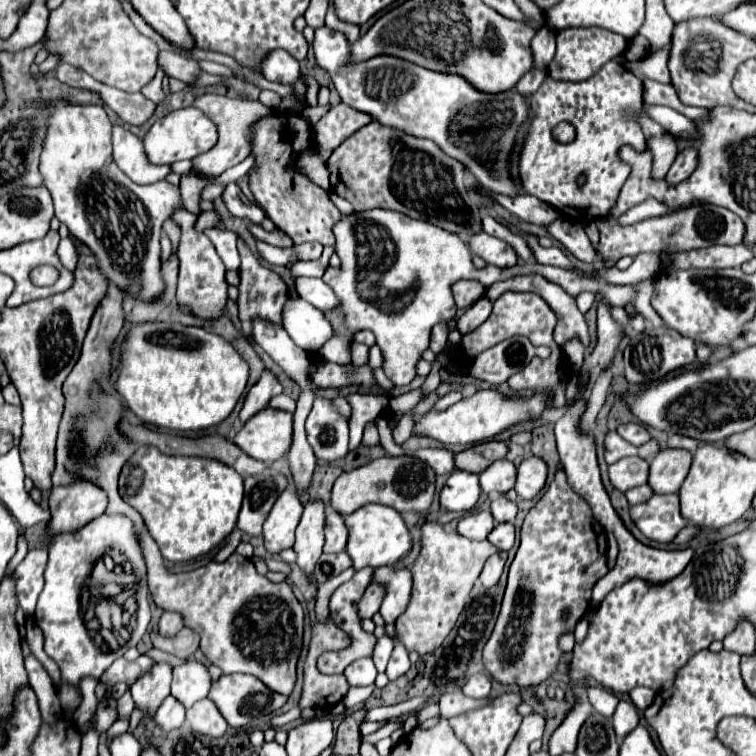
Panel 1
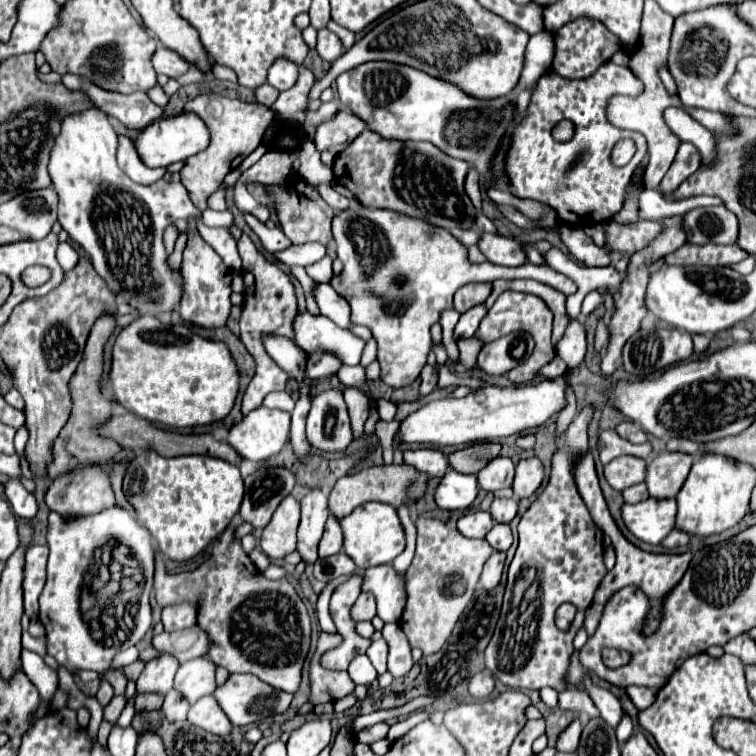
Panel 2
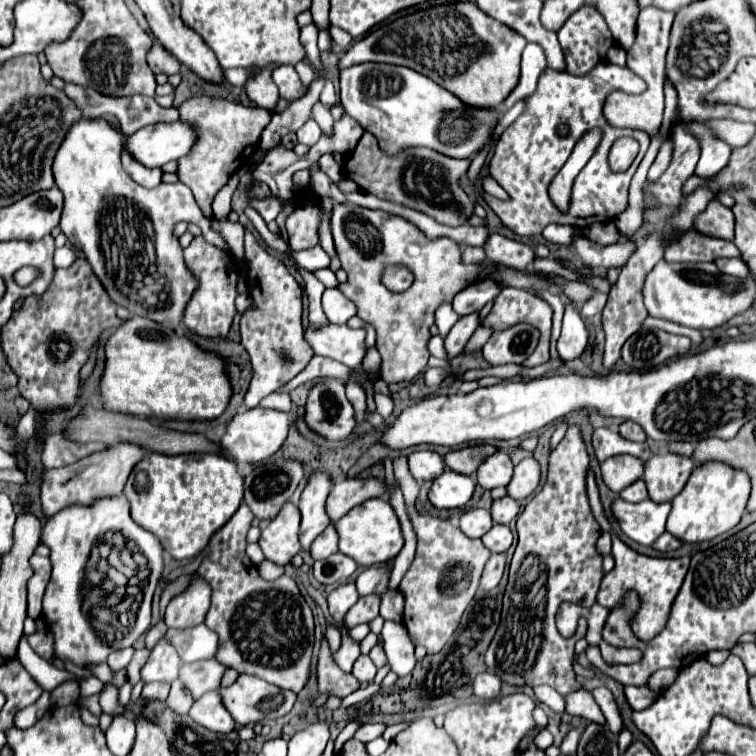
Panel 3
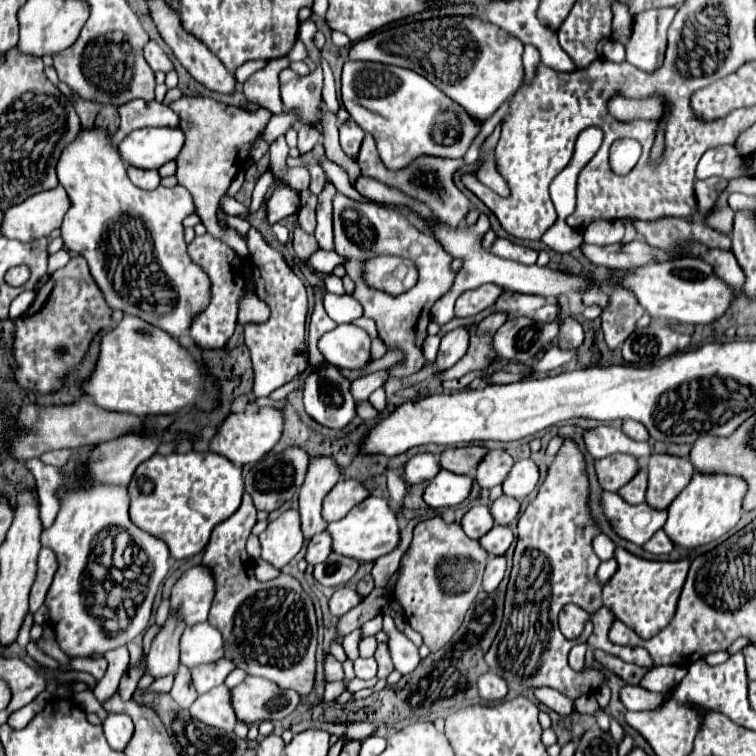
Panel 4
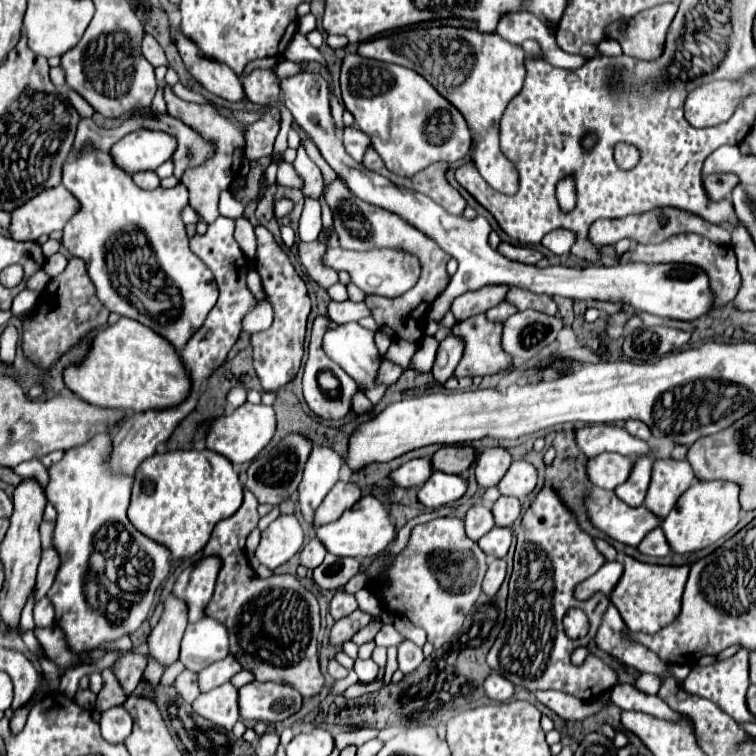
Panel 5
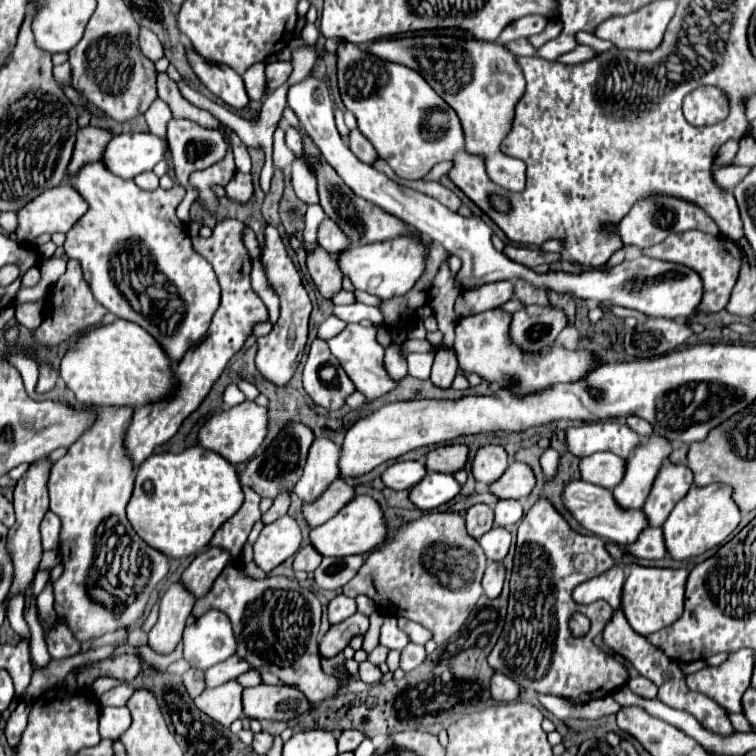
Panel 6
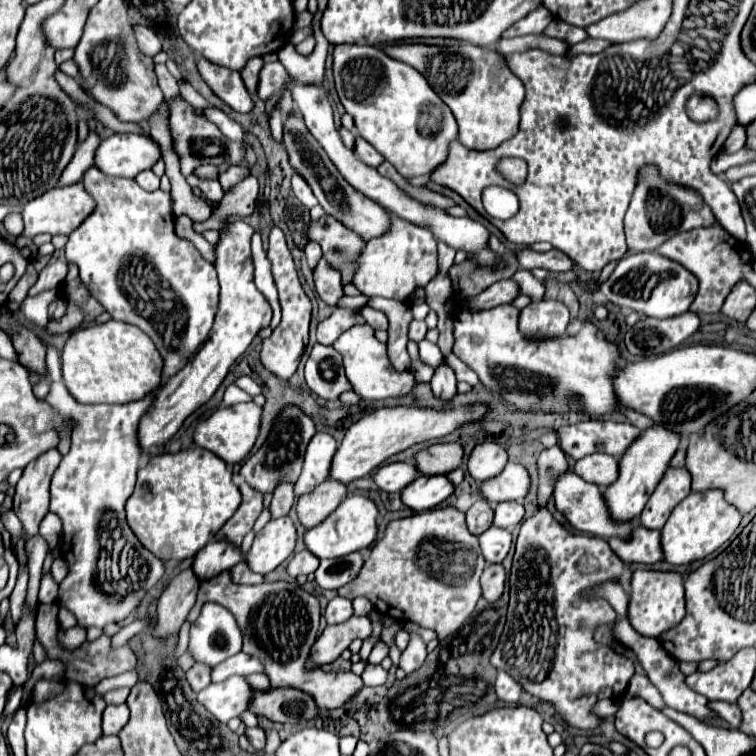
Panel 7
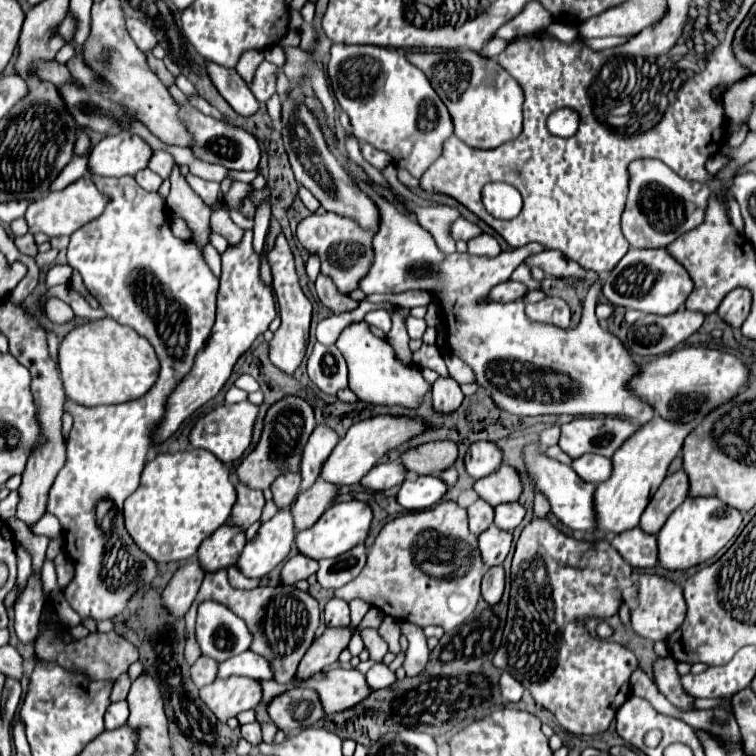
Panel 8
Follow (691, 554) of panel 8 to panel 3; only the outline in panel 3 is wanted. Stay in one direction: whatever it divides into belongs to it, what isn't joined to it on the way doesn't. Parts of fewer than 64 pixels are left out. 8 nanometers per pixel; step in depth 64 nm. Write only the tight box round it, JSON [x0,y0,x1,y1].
[666,462,750,542]

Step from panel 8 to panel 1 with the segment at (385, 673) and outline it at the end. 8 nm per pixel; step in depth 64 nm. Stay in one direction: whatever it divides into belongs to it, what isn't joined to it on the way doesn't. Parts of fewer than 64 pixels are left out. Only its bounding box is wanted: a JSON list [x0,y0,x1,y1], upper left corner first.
[344,660,376,686]

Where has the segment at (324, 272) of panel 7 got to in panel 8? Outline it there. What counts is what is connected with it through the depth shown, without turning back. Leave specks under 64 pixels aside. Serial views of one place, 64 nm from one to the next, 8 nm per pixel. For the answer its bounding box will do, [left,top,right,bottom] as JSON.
[316,274,358,312]

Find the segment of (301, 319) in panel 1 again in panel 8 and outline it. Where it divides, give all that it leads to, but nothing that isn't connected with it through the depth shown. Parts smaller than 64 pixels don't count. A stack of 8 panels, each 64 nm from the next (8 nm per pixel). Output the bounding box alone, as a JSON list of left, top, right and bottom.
[336,322,430,408]

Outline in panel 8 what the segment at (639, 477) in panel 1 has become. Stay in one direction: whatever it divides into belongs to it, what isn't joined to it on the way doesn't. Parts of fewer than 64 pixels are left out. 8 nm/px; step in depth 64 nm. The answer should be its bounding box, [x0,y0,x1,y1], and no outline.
[572,454,612,484]

